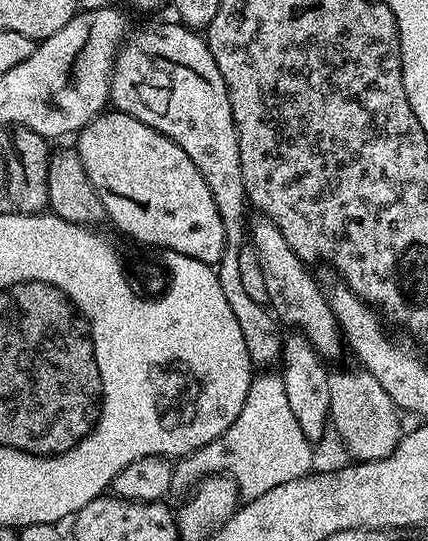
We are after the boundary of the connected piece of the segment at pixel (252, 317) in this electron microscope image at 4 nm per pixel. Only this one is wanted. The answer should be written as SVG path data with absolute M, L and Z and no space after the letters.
M180 22L173 24L149 24L138 32L130 31L117 50L117 59L113 62L113 77L109 83L109 98L112 107L119 112L126 112L131 118L151 126L161 132L169 140L174 140L191 162L203 174L203 182L211 190L215 198L215 206L219 206L219 218L223 218L225 231L225 249L221 260L215 265L219 278L219 286L223 286L223 294L231 306L235 319L239 321L239 330L243 330L243 342L247 342L247 354L251 354L254 365L273 366L281 360L283 349L283 332L275 319L274 313L266 305L251 302L243 290L239 275L239 250L247 244L247 201L243 186L243 170L239 162L239 142L237 127L231 114L229 91L223 82L223 74L219 74L219 66L211 54L209 44L200 31L186 28Z

